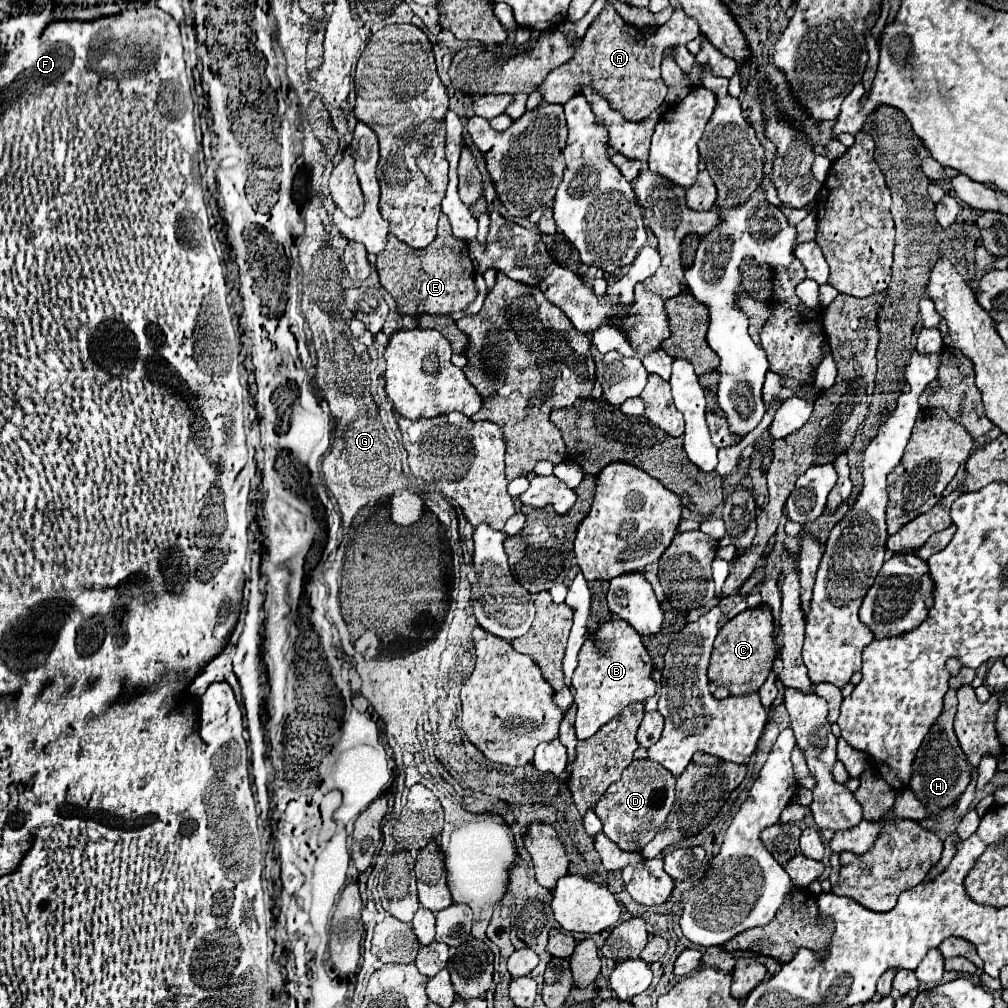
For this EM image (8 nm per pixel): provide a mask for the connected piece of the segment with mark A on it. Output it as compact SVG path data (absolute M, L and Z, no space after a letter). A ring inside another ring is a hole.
M607 6L603 8L603 12L593 20L593 24L589 26L587 34L583 36L581 44L577 46L573 58L569 62L565 62L563 66L559 66L557 70L549 72L549 76L545 78L545 82L537 88L541 94L543 94L543 100L549 102L549 104L561 104L561 100L569 100L575 92L575 86L593 86L607 102L613 110L621 112L625 119L630 122L641 122L643 118L647 118L655 108L659 108L665 100L665 94L667 94L667 88L665 88L665 82L661 80L661 54L667 46L674 45L686 45L689 40L693 40L693 36L697 38L699 36L699 24L697 20L685 16L685 12L681 12L681 8L677 8L673 12L673 16L663 24L659 26L657 30L657 36L649 36L645 38L641 34L639 28L627 24L617 12L613 6Z

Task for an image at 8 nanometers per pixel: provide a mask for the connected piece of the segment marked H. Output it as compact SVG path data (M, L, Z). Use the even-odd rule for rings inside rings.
M955 688L947 690L943 716L939 716L937 724L929 730L929 734L925 736L925 740L917 752L915 766L913 766L913 780L909 786L913 790L913 794L929 808L931 814L939 814L945 808L953 806L969 784L969 764L957 742L957 736L953 734L953 718L957 712L957 696L955 694L957 694Z

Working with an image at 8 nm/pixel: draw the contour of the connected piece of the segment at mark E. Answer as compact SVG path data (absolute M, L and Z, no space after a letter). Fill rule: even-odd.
M441 214L439 218L437 238L423 250L409 248L393 234L389 234L385 250L377 254L375 268L381 286L393 296L393 300L397 302L397 312L401 316L455 314L465 310L477 296L467 244L451 234L451 226L445 214Z

